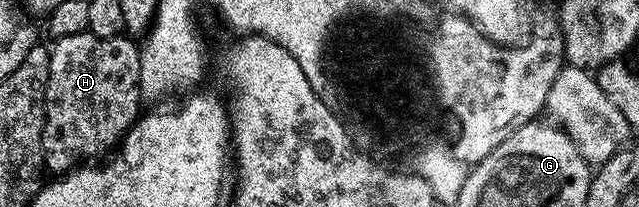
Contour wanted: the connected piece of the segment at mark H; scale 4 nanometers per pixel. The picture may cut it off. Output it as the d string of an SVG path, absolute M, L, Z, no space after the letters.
M85 30L54 40L41 137L43 165L48 172L73 171L88 161L98 160L98 155L114 152L137 122L141 114L139 47L127 38L131 37L102 39Z

